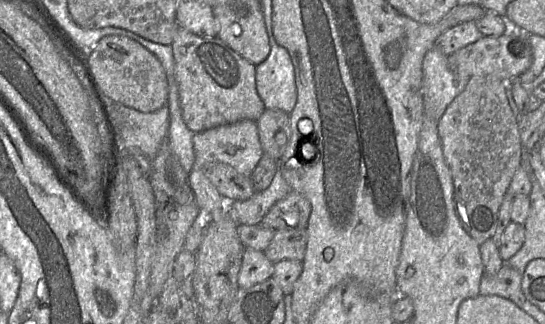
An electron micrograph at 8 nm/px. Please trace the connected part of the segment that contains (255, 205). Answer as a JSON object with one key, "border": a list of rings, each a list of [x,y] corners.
{"border":[[[280,165],[271,183],[262,191],[240,201],[227,202],[227,213],[238,225],[259,224],[269,209],[290,192],[290,187],[280,173]]]}

